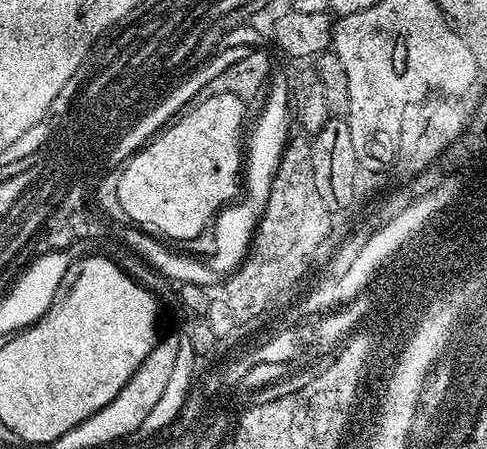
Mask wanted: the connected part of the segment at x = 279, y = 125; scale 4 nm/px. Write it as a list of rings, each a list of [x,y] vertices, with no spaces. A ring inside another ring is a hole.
[[[279,74],[273,75],[270,80],[270,87],[267,89],[263,100],[264,109],[261,110],[256,125],[253,128],[251,125],[250,135],[246,140],[246,191],[243,193],[243,196],[245,195],[244,201],[242,201],[242,196],[239,202],[227,205],[214,220],[216,257],[212,260],[212,268],[207,268],[206,265],[199,264],[196,260],[187,260],[184,256],[172,256],[168,259],[167,250],[160,245],[163,243],[147,231],[142,230],[139,236],[133,235],[129,230],[123,233],[122,237],[125,240],[136,243],[142,252],[147,253],[148,256],[152,257],[152,260],[156,261],[156,264],[160,265],[160,268],[173,273],[176,282],[211,286],[210,284],[214,283],[216,279],[219,281],[221,277],[231,273],[239,265],[248,251],[249,244],[252,243],[252,234],[260,222],[260,215],[263,214],[268,201],[270,186],[280,156],[284,152],[285,144],[290,139],[290,131],[288,132],[288,120],[290,124],[290,80],[284,76],[279,76]]]

